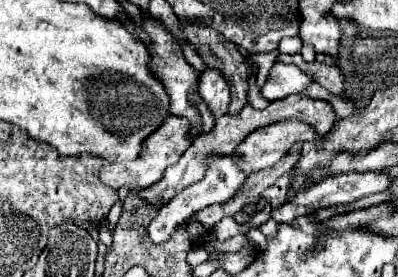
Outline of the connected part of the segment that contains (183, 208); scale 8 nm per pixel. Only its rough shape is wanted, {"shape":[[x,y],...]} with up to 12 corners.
{"shape":[[232,158],[208,162],[184,188],[146,226],[162,244],[194,212],[230,200],[246,174]]}

